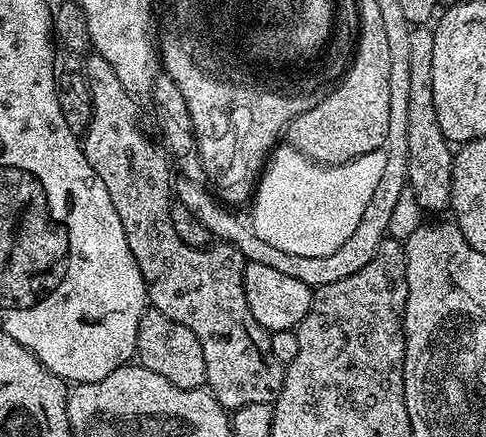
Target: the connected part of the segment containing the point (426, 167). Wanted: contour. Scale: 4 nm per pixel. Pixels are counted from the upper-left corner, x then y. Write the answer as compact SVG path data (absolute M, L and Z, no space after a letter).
M414 27L410 30L408 39L408 71L412 71L412 80L408 90L408 182L409 192L413 193L416 203L427 214L438 213L450 208L450 188L452 187L452 171L454 170L454 153L451 142L447 141L440 129L439 120L436 119L436 104L433 98L432 83L432 45L433 28Z

